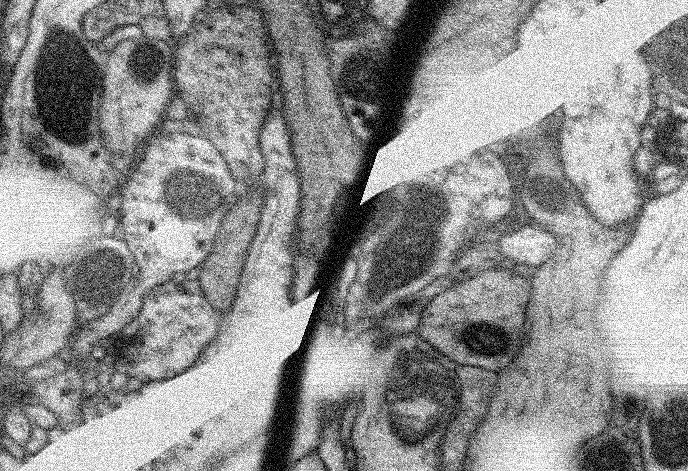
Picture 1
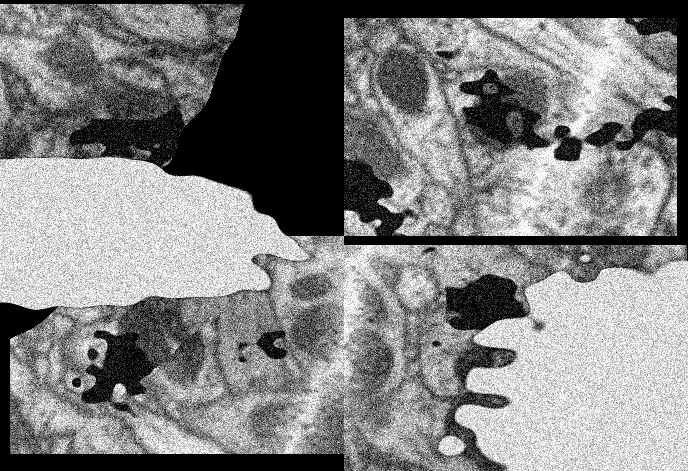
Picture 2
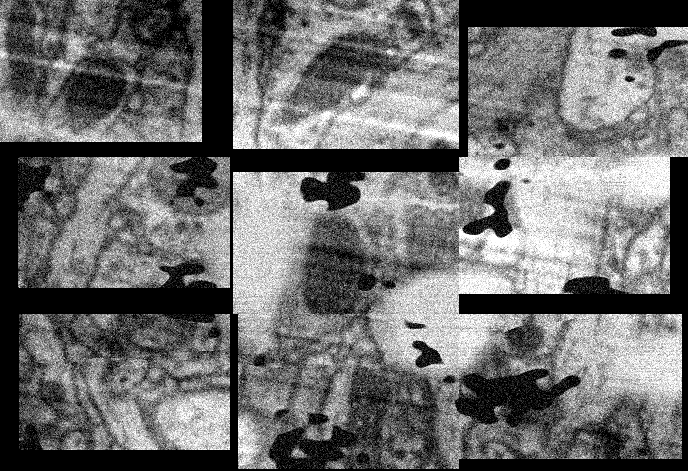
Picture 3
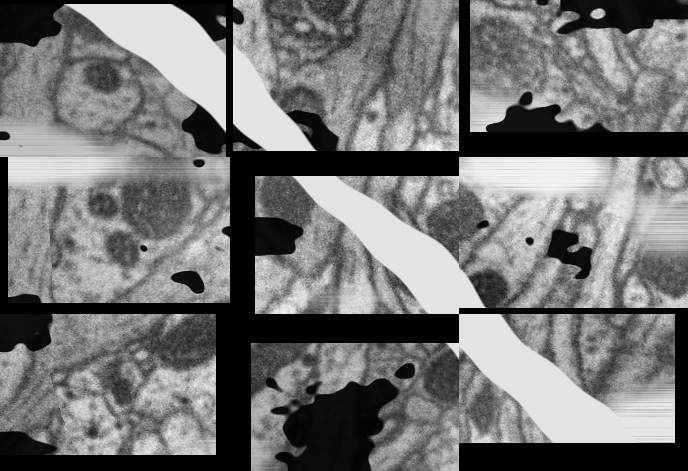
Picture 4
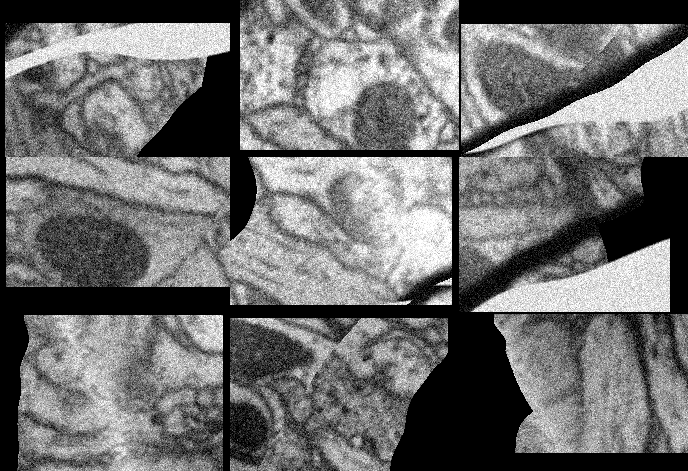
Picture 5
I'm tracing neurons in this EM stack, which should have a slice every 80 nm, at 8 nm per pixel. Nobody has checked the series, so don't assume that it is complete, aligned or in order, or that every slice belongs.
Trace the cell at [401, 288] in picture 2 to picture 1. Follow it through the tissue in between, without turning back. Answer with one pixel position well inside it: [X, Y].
[530, 246]

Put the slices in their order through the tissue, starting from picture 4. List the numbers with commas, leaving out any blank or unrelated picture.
4, 3, 2, 5, 1

